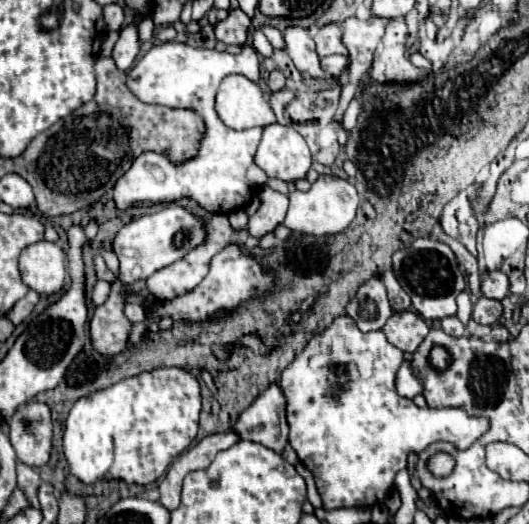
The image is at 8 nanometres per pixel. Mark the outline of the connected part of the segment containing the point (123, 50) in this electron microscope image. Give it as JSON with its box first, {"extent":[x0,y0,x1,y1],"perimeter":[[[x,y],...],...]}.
{"extent":[113,17,143,71],"perimeter":[[[135,17],[135,21],[131,25],[127,25],[123,31],[121,31],[121,37],[113,49],[113,61],[115,65],[121,69],[121,71],[127,71],[131,69],[137,53],[139,53],[139,47],[141,47],[141,41],[137,37],[137,25],[143,17]]]}

